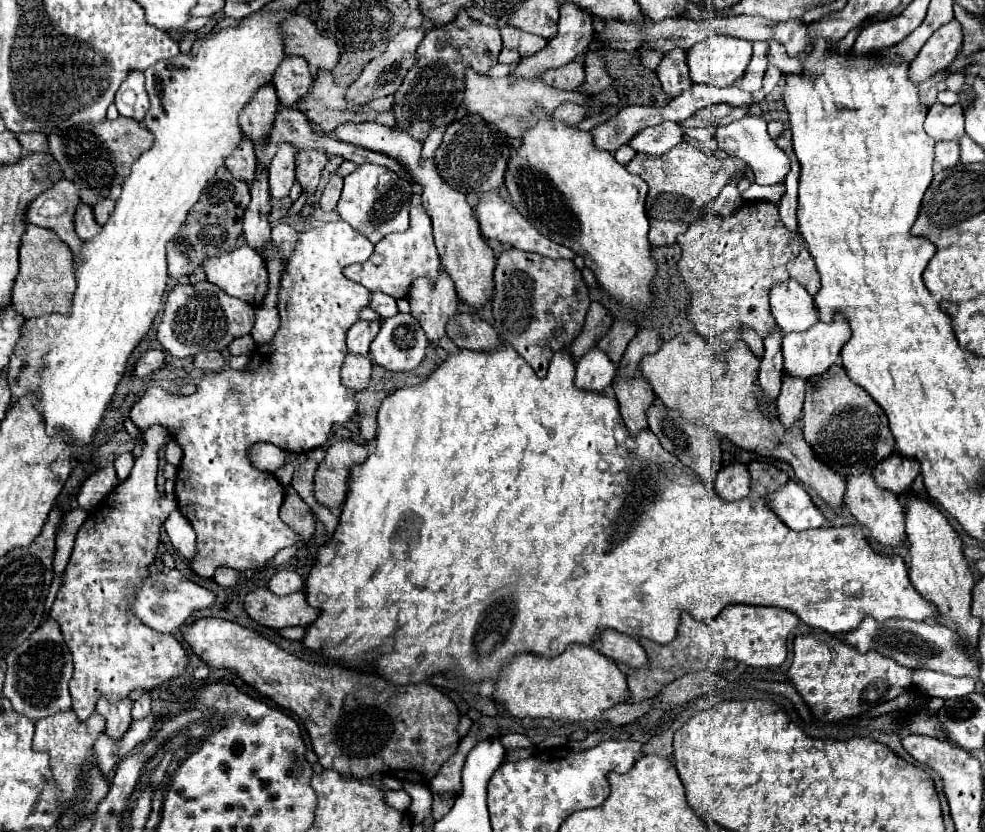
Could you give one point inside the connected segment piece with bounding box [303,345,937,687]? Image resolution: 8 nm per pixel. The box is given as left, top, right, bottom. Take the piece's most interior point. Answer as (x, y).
(499, 513)

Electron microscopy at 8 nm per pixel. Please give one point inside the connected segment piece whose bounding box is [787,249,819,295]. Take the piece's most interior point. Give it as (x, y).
(803, 269)

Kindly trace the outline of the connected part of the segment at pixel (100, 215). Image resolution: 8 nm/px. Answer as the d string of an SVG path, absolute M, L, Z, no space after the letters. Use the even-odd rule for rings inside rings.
M103 199L103 201L99 201L99 203L93 207L95 221L97 221L99 225L105 225L107 219L109 219L109 215L113 213L113 209L115 209L115 201L111 201L111 199Z

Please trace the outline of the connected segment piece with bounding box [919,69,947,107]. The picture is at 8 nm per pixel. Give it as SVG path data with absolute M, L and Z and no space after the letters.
M945 69L943 71L939 71L937 75L933 75L931 79L927 79L927 83L921 83L919 85L919 101L923 101L923 105L927 105L927 107L931 107L935 101L937 101L937 83L939 81L945 81L947 79L947 73L945 73Z

